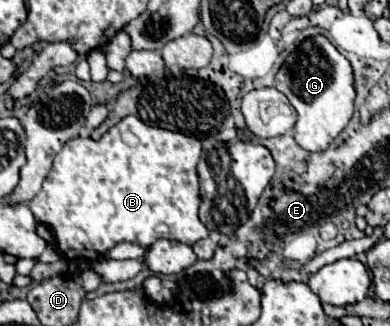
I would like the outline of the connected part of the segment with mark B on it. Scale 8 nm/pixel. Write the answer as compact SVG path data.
M123 117L99 141L91 137L77 137L57 153L49 177L43 181L41 191L27 203L35 219L51 229L57 249L67 261L97 261L107 255L117 243L129 241L141 247L157 239L179 241L193 245L209 235L207 227L199 221L199 177L197 163L201 157L201 143L195 137L167 131L161 127L145 125L139 117Z

